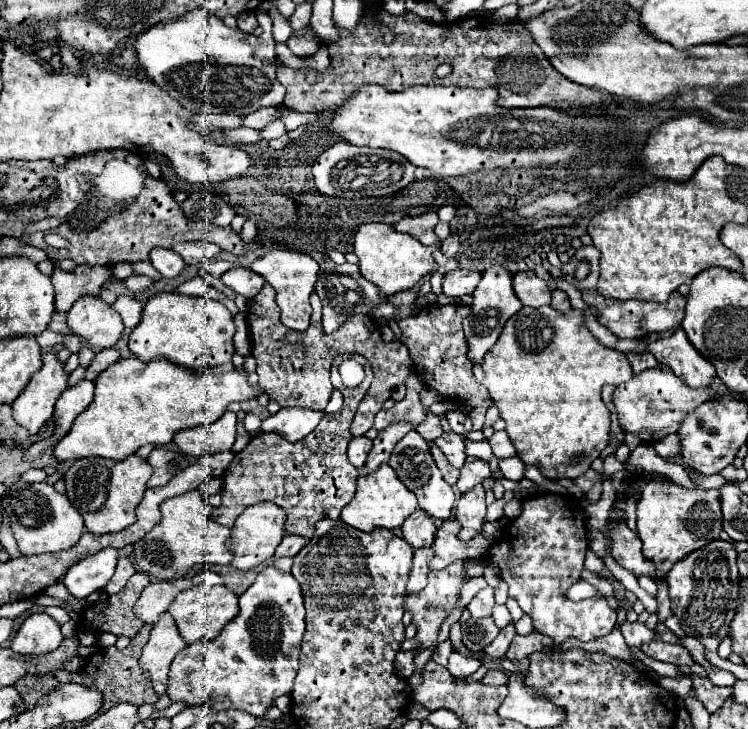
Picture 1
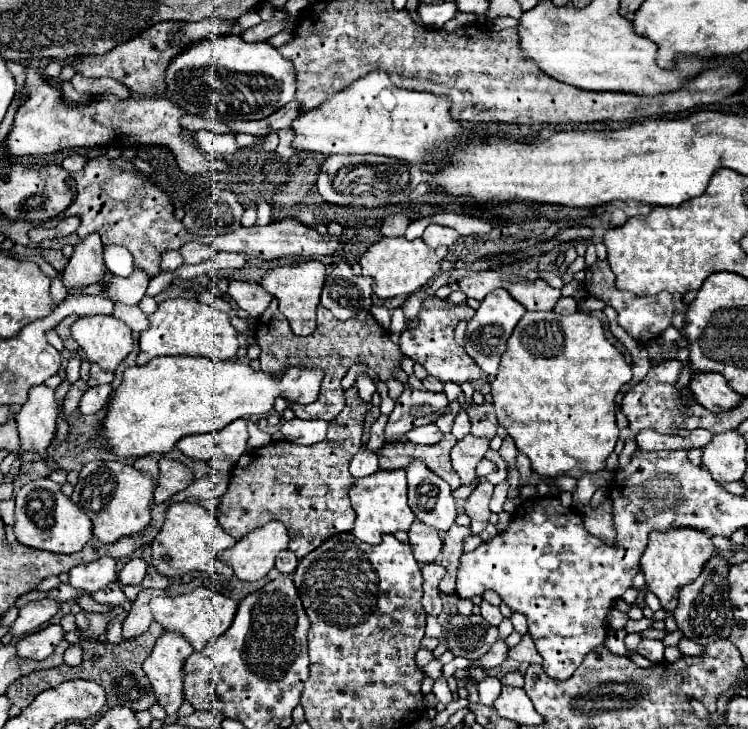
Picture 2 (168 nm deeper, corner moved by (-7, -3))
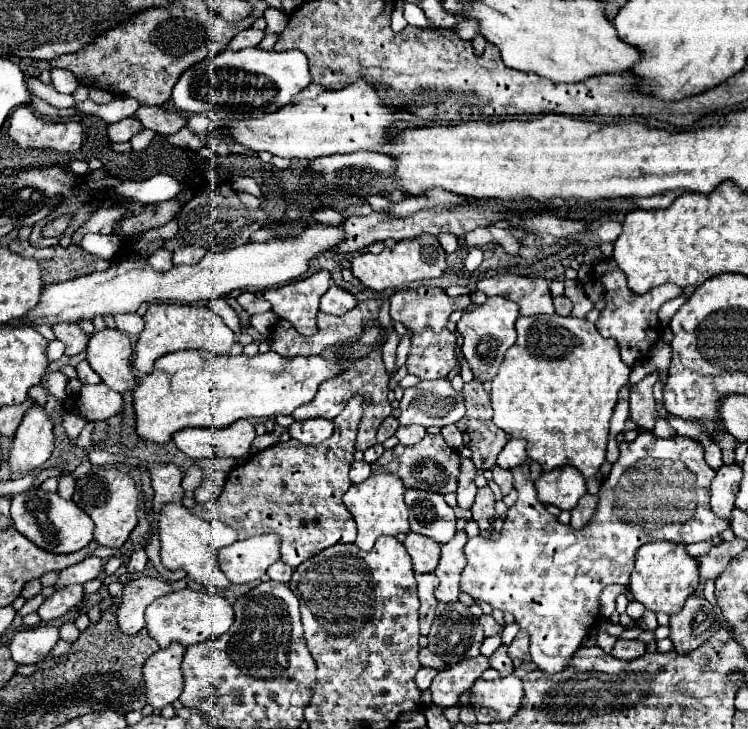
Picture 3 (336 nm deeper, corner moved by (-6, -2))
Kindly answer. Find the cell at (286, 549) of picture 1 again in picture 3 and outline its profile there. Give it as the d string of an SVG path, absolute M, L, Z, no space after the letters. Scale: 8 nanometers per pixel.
M275 561L269 569L267 569L267 575L273 579L273 581L279 581L279 583L289 583L291 575L293 575L293 569L289 565L285 565L283 561Z

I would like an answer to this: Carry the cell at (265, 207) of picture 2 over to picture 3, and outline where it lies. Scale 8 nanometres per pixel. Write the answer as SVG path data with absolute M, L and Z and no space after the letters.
M241 177L241 179L235 179L233 181L233 189L241 189L241 191L247 191L247 193L251 193L251 195L255 195L255 197L263 197L263 191L261 191L261 187L253 181L253 179L249 179L249 177Z

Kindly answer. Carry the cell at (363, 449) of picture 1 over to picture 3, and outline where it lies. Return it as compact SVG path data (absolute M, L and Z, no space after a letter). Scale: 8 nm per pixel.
M353 461L351 473L349 473L349 477L351 477L353 483L365 481L369 475L371 475L371 465L367 461Z

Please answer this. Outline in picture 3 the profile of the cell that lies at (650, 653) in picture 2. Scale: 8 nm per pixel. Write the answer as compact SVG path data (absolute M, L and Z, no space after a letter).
M619 639L615 643L615 649L611 651L613 657L617 659L637 659L647 651L643 641L627 641L627 639Z

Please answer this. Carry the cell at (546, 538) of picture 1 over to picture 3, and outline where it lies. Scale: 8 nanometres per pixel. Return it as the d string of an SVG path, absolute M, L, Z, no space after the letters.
M641 431L633 443L621 443L619 449L621 457L617 463L613 463L609 477L603 481L597 513L585 529L577 531L571 525L559 523L555 515L547 513L545 505L537 499L533 481L529 479L527 461L513 469L513 485L519 491L519 497L517 503L507 511L501 537L487 541L479 535L469 539L465 545L467 565L461 573L461 591L473 599L489 603L493 609L515 615L521 631L529 633L531 637L533 663L547 675L565 671L565 667L569 667L569 659L573 659L575 651L583 645L583 639L597 629L597 619L601 613L601 591L611 583L629 583L635 565L635 551L643 543L661 539L697 543L717 539L725 529L729 529L729 521L717 519L709 507L709 485L713 481L713 469L707 465L699 441L681 435L659 439L649 431Z

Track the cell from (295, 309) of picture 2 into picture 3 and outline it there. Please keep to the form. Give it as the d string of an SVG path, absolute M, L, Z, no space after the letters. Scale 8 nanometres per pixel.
M317 271L311 277L259 291L263 299L273 305L273 311L287 319L301 335L315 335L315 315L319 311L321 295L331 287L329 271Z

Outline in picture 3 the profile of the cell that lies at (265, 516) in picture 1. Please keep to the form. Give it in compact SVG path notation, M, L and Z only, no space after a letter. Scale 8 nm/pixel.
M257 535L237 541L219 551L219 567L231 583L251 583L261 579L271 563L279 559L279 537Z

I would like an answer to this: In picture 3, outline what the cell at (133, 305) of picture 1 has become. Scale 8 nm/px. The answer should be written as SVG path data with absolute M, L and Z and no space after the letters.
M121 313L121 315L117 315L115 325L117 325L119 331L123 331L127 335L137 335L145 327L143 319L137 313Z

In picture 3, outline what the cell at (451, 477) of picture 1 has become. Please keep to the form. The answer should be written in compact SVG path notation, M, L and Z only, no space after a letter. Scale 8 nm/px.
M427 435L421 443L413 447L397 445L393 449L387 449L375 463L371 463L373 475L377 473L393 473L403 479L405 487L435 491L435 493L451 493L457 489L457 477L459 477L459 453L451 447L447 447L445 439L441 435Z

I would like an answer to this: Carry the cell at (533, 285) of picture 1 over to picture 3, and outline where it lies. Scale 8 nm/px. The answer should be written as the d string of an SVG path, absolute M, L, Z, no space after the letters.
M499 275L479 279L477 289L485 295L501 295L519 305L521 315L543 315L553 313L553 297L549 293L549 283L545 279L519 277L519 275Z

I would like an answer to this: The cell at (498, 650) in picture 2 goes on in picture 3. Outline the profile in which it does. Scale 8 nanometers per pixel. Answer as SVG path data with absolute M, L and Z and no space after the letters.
M479 655L477 659L465 659L465 663L455 663L449 667L449 671L441 671L429 691L433 695L433 703L439 707L453 707L459 703L459 695L469 691L473 681L481 677L485 669L489 669L489 657Z

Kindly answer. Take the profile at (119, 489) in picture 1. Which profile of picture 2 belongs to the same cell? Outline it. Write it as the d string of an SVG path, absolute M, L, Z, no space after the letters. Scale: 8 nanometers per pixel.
M94 460L82 468L80 480L74 486L72 502L92 520L94 536L104 544L114 544L126 536L138 534L148 526L152 492L152 478L138 472L134 466Z

